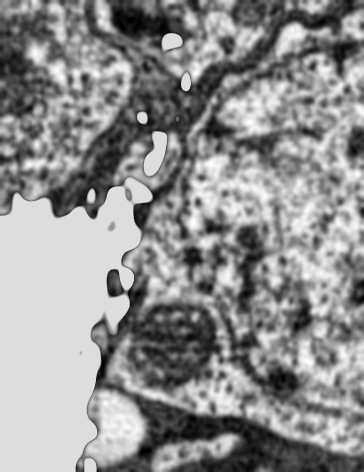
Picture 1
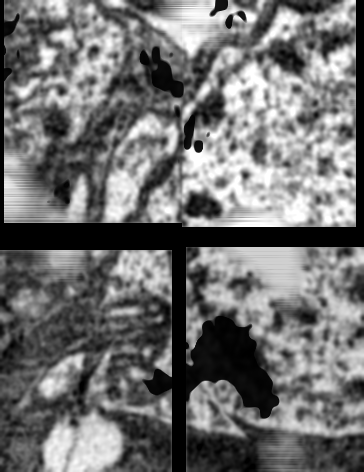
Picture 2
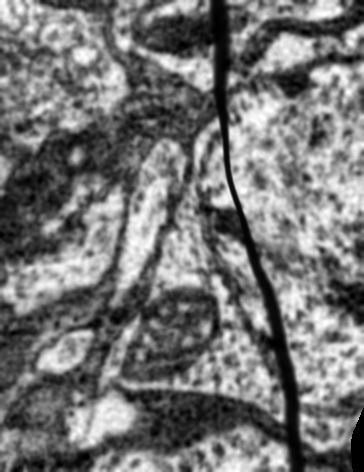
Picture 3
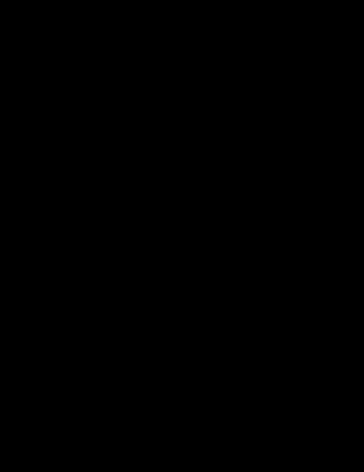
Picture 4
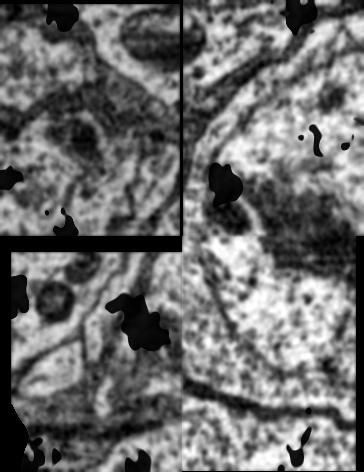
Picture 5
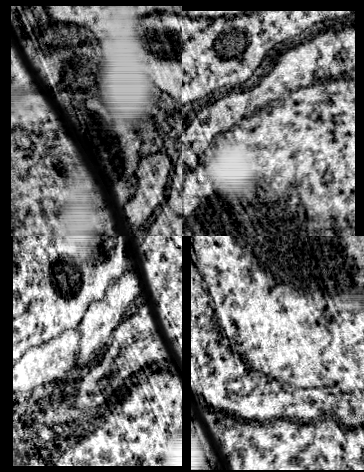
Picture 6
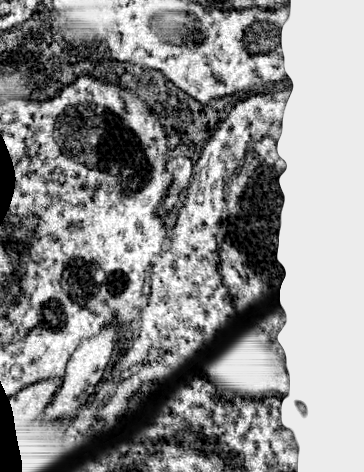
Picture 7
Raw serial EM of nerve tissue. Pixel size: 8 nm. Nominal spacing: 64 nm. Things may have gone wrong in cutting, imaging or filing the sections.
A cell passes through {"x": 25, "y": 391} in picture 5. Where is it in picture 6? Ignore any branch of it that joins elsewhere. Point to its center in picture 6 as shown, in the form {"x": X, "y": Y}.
{"x": 50, "y": 361}

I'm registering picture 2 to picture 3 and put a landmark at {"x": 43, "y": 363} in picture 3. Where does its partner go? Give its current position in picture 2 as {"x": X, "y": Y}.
{"x": 30, "y": 393}

